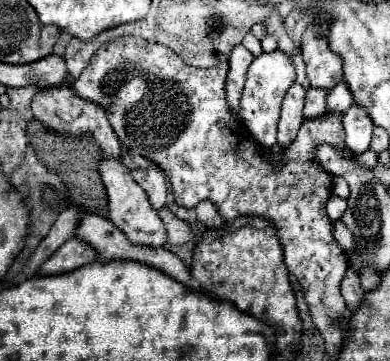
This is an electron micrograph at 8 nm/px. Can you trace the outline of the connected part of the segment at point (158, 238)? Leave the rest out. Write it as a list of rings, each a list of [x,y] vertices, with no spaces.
[[[103,159],[99,165],[99,171],[101,171],[101,179],[105,183],[107,195],[109,195],[109,221],[115,227],[119,227],[127,235],[127,239],[135,245],[163,247],[167,241],[167,231],[163,227],[163,221],[161,221],[159,213],[151,207],[141,185],[137,185],[133,181],[133,177],[129,175],[129,169],[117,159]]]

